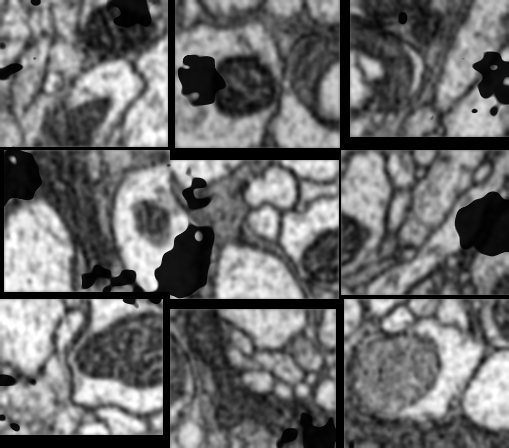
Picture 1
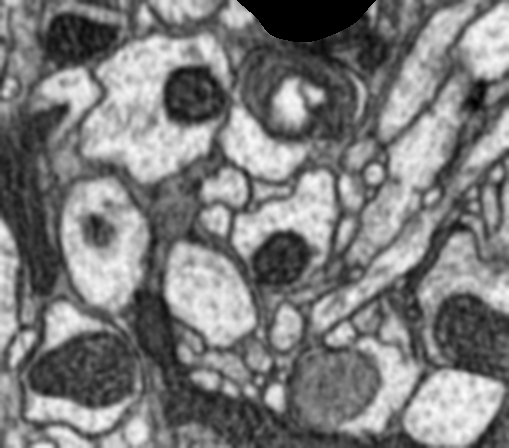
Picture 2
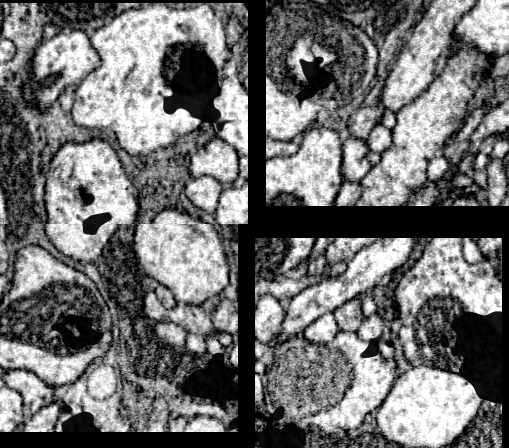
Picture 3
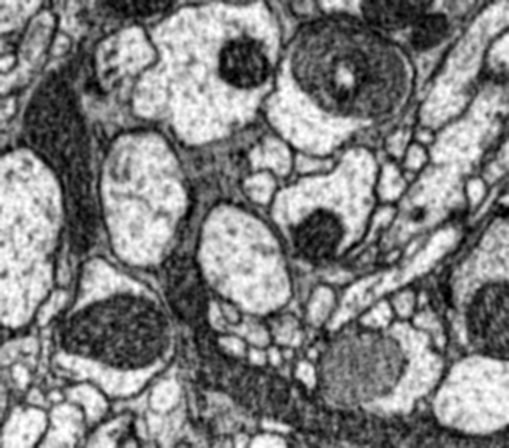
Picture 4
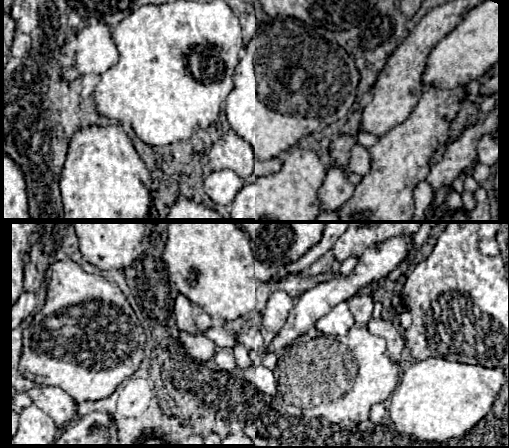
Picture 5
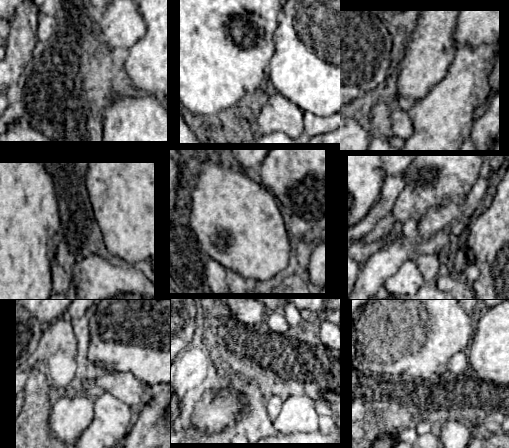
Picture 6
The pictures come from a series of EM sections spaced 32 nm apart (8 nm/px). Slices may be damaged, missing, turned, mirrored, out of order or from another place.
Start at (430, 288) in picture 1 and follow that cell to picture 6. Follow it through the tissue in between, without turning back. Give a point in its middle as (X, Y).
(430, 265)

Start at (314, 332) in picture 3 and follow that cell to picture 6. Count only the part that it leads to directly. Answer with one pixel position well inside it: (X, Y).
(409, 280)

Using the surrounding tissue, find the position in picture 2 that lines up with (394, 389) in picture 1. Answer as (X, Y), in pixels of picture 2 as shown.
(333, 403)

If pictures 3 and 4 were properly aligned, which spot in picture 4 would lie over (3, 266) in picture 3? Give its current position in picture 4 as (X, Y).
(67, 280)

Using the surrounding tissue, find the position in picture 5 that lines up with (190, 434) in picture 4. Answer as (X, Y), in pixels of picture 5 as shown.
(160, 437)

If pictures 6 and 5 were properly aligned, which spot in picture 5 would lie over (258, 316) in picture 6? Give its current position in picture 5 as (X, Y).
(205, 351)

